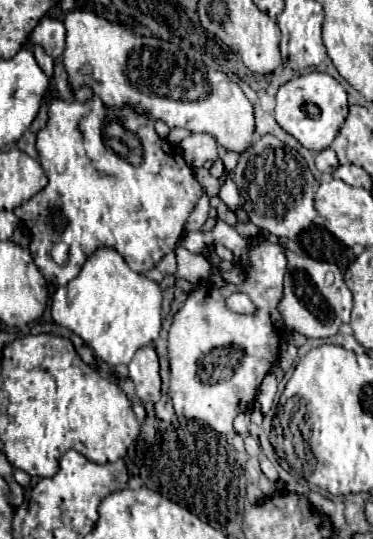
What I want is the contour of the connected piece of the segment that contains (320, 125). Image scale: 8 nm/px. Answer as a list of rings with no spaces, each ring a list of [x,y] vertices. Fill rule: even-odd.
[[[310,72],[304,76],[292,78],[284,86],[280,86],[276,94],[274,116],[276,116],[278,126],[312,152],[326,150],[332,144],[346,114],[348,114],[348,102],[346,102],[344,88],[330,74],[324,74],[324,72]],[[306,104],[314,104],[320,108],[318,120],[310,120],[310,116],[306,114]]]

